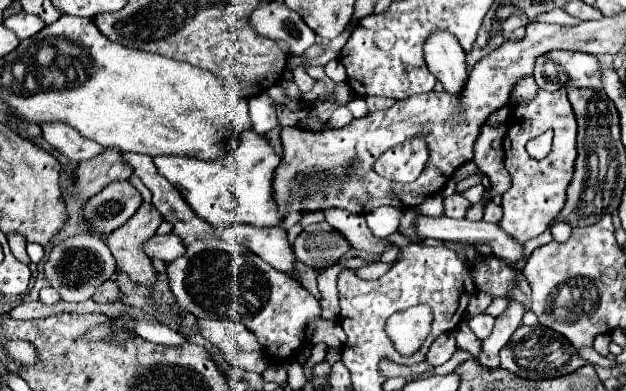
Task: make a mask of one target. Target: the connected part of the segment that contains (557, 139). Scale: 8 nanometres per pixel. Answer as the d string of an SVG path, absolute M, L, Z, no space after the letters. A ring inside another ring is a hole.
M560 88L560 92L538 90L536 98L524 100L514 108L508 120L508 134L504 138L504 162L506 170L512 174L512 188L506 194L502 194L504 218L500 226L504 228L504 232L508 232L514 240L520 240L524 244L548 228L550 220L556 218L558 212L564 208L566 188L574 172L574 160L576 118L572 106L568 104L566 88ZM546 130L554 132L552 152L544 160L532 160L524 146L530 138L536 138Z

